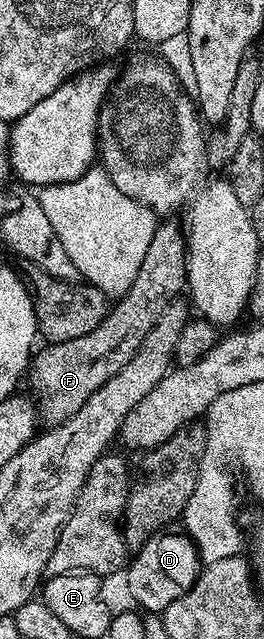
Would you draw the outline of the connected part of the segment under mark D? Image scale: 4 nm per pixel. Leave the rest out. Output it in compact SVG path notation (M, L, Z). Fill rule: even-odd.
M162 531L147 539L147 543L136 550L134 557L137 558L134 561L132 558L127 565L129 593L143 608L149 609L145 611L164 611L168 605L175 603L175 599L179 599L188 589L193 588L203 568L197 546L193 544L188 533L169 532Z

